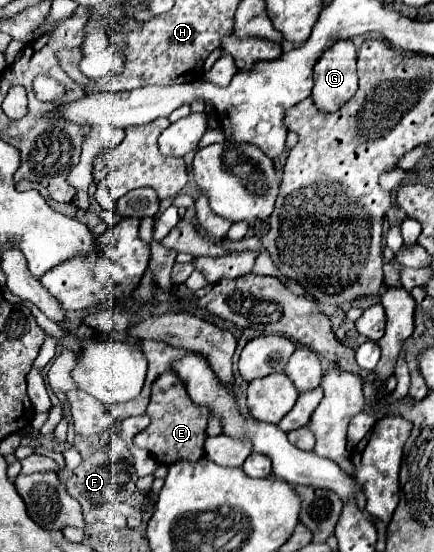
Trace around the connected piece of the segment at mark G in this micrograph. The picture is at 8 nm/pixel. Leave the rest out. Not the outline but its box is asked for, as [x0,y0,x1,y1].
[312,39,358,111]

